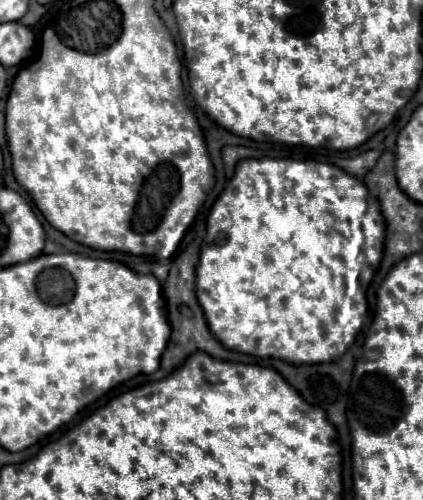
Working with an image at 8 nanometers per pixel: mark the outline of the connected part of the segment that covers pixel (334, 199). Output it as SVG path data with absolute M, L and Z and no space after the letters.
M269 157L239 161L233 179L229 181L221 197L215 201L207 217L207 235L201 247L201 261L197 267L197 283L195 283L195 295L205 311L207 325L211 333L217 337L217 341L227 349L235 349L260 358L280 359L293 365L313 365L339 359L339 355L343 355L353 343L355 335L364 325L364 320L369 318L366 291L381 262L383 256L381 245L385 243L385 221L379 210L377 200L371 197L367 187L357 177L347 175L335 165L313 160Z

